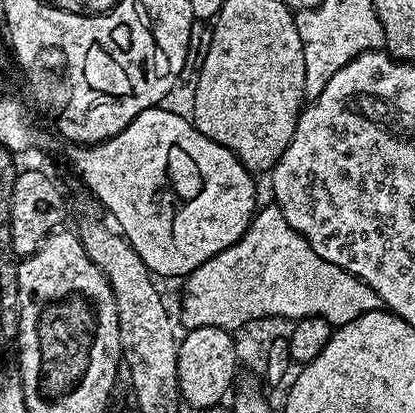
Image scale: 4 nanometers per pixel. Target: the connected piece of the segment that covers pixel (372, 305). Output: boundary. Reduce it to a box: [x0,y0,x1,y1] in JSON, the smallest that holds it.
[178,206,381,332]

